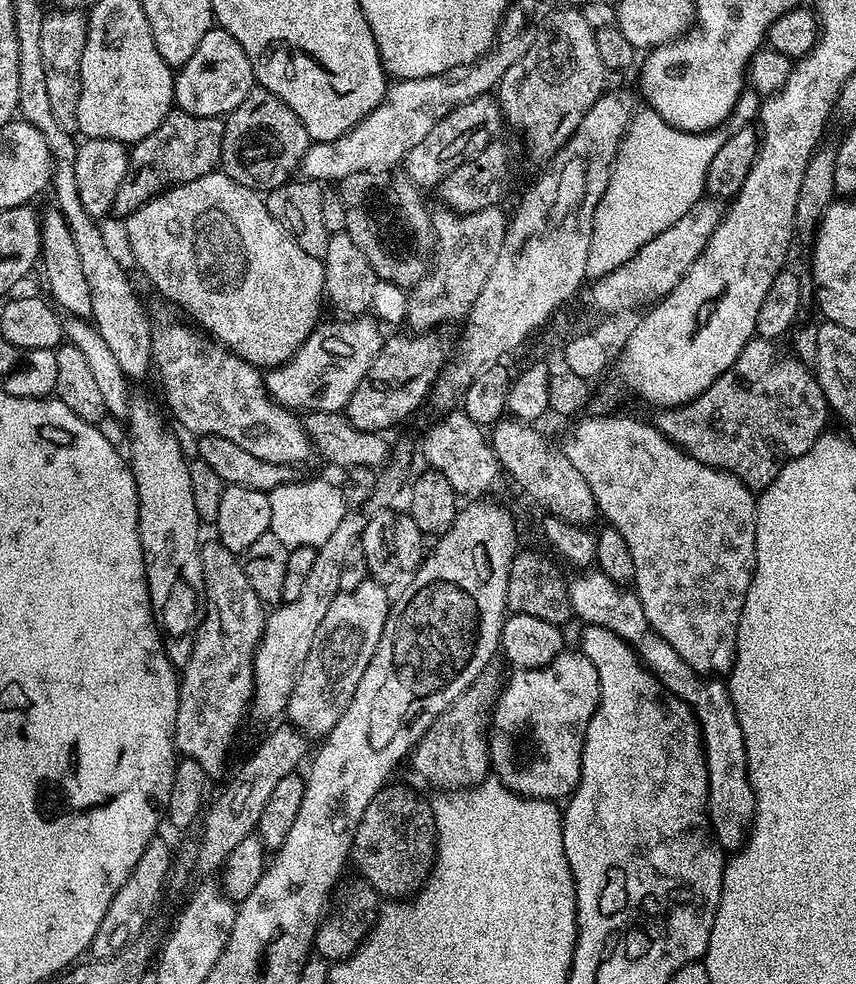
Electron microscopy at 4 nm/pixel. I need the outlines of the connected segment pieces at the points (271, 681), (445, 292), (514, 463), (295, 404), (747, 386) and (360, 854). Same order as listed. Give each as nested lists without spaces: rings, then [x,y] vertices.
[[[345,511],[334,534],[330,534],[330,538],[316,549],[314,567],[302,586],[302,594],[298,594],[294,602],[281,603],[267,617],[265,632],[252,658],[254,695],[250,712],[253,717],[256,715],[260,720],[272,720],[275,716],[285,715],[288,699],[306,662],[306,654],[310,654],[310,646],[314,646],[314,634],[318,634],[318,626],[322,626],[322,618],[326,618],[330,602],[334,602],[336,595],[341,592],[342,566],[346,566],[346,558],[350,558],[352,551],[358,547],[367,521],[365,513]]]
[[[499,207],[478,210],[477,212],[453,212],[451,210],[432,212],[432,234],[434,251],[428,273],[407,293],[408,315],[406,324],[413,333],[430,332],[443,329],[443,324],[452,324],[455,320],[463,321],[468,311],[474,306],[474,298],[482,294],[482,286],[486,286],[486,278],[494,270],[494,262],[502,255],[504,235],[508,229],[509,217],[500,213]]]
[[[503,418],[493,426],[492,432],[490,428],[490,443],[496,457],[500,459],[500,467],[505,473],[512,475],[512,480],[533,500],[536,504],[541,504],[551,515],[562,518],[566,522],[574,522],[575,524],[591,525],[592,519],[597,519],[598,509],[596,507],[596,499],[594,498],[594,490],[590,490],[590,482],[586,482],[586,478],[582,478],[582,473],[574,466],[570,466],[570,458],[566,458],[566,454],[556,445],[551,444],[536,424],[524,424],[520,420],[511,418]]]
[[[344,318],[341,324],[321,323],[305,338],[295,356],[264,376],[268,395],[297,414],[343,413],[385,341],[385,337],[380,336],[381,325],[375,319],[364,319],[368,318]]]
[[[753,338],[742,350],[742,354],[736,359],[734,366],[730,366],[730,370],[726,370],[726,374],[719,376],[697,400],[692,400],[688,404],[682,404],[679,408],[665,408],[657,411],[655,413],[656,417],[654,417],[656,429],[666,439],[674,441],[678,447],[683,448],[684,451],[692,455],[698,462],[708,464],[711,468],[720,468],[724,472],[734,474],[739,480],[743,480],[744,485],[748,488],[763,490],[770,487],[774,482],[774,478],[778,478],[778,474],[788,465],[790,460],[793,460],[795,456],[805,456],[812,449],[814,442],[818,442],[818,438],[824,435],[829,427],[828,416],[830,417],[828,399],[822,390],[822,386],[816,380],[815,371],[805,361],[801,360],[799,356],[795,354],[787,356],[786,353],[779,352],[776,347],[777,345],[773,341]]]
[[[389,783],[366,806],[352,843],[351,863],[384,898],[408,898],[424,887],[436,860],[436,823],[432,800],[404,784]]]

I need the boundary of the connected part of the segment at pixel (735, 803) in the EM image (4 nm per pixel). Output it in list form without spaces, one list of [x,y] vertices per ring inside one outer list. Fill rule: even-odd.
[[[584,570],[577,576],[580,577],[576,581],[573,579],[570,584],[573,613],[577,617],[581,616],[585,625],[597,624],[609,628],[627,640],[639,652],[640,659],[647,664],[648,669],[664,683],[664,687],[692,707],[704,741],[704,758],[708,761],[708,807],[716,841],[725,850],[743,848],[752,821],[756,819],[756,795],[748,781],[746,742],[727,683],[723,679],[712,678],[707,684],[703,675],[682,662],[678,650],[674,650],[670,642],[648,627],[642,602],[635,591],[622,590],[621,585],[615,584],[599,570]]]

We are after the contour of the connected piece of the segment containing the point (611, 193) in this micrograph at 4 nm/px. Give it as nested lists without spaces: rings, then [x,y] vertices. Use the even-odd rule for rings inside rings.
[[[644,106],[641,109],[628,123],[628,131],[624,133],[624,139],[620,141],[620,148],[616,151],[616,162],[612,166],[612,177],[606,186],[606,194],[602,194],[602,202],[596,207],[590,258],[586,258],[588,278],[605,276],[618,270],[618,266],[634,258],[634,254],[638,254],[638,250],[646,246],[650,238],[672,228],[674,222],[682,218],[682,214],[689,212],[705,195],[710,162],[729,137],[729,133],[724,130],[683,132],[670,126],[670,122],[663,120],[653,108]]]

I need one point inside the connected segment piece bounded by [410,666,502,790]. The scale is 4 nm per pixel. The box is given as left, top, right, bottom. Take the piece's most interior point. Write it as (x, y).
(453, 752)

